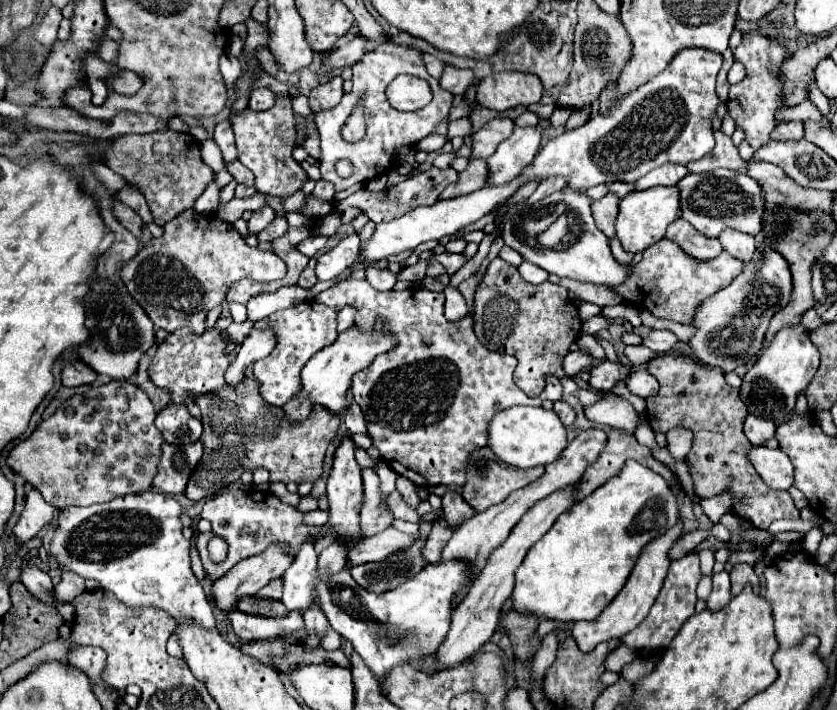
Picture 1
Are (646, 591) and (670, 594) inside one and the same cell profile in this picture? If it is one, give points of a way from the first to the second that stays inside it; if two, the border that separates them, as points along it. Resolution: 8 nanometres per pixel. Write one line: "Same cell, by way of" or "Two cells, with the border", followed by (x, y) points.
Two cells, with the border (620, 639), (624, 634), (631, 632), (636, 626), (639, 626), (644, 621), (644, 618), (648, 616), (664, 585), (664, 580), (673, 561)

